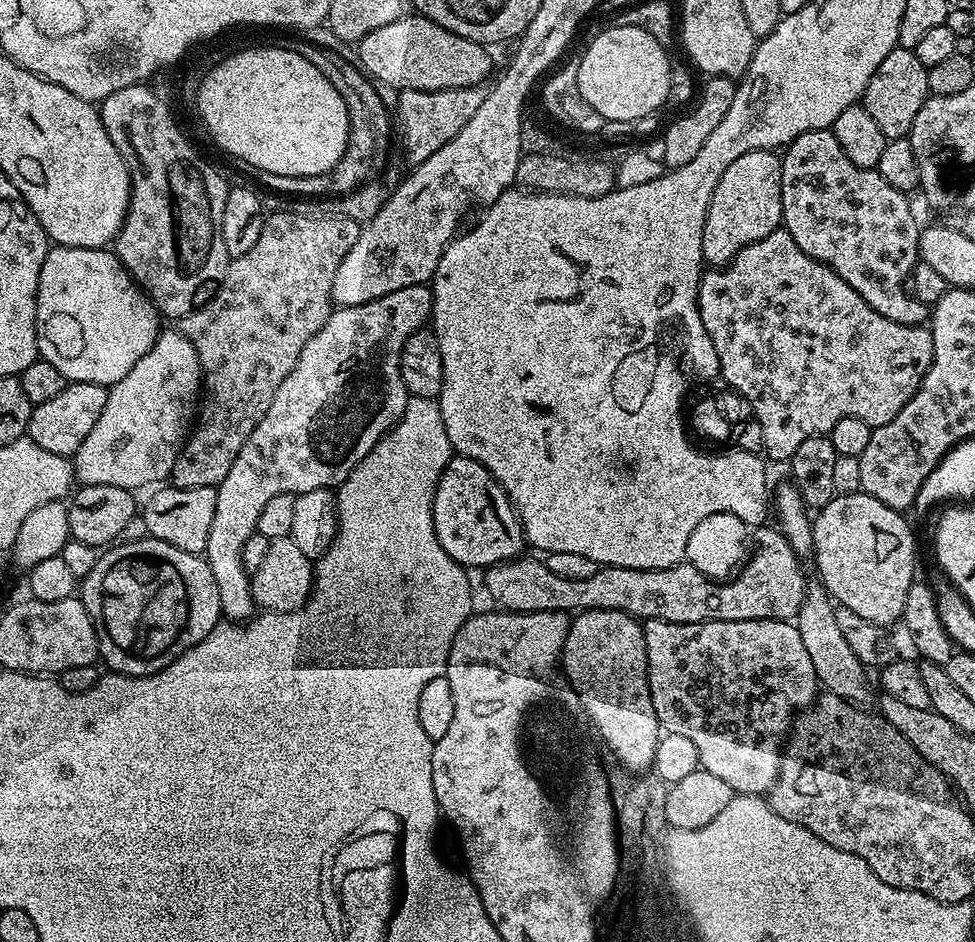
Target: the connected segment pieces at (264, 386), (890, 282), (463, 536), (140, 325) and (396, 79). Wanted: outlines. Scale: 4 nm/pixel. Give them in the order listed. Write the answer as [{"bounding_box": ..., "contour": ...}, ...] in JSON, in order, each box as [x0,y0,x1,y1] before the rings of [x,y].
[{"bounding_box":[170,210,362,488],"contour":[[[287,210],[265,215],[262,234],[246,254],[233,256],[216,293],[190,314],[178,321],[178,331],[194,346],[200,363],[202,395],[199,397],[200,421],[195,421],[184,441],[170,477],[174,488],[216,488],[230,474],[238,450],[250,438],[254,426],[270,410],[278,386],[294,370],[302,346],[322,330],[334,310],[332,279],[342,266],[342,258],[350,254],[350,246],[358,242],[362,225],[350,218],[310,218]]]},{"bounding_box":[780,129,929,325],"contour":[[[831,129],[807,131],[806,134],[799,135],[798,138],[792,140],[791,143],[785,147],[781,157],[780,189],[782,190],[783,227],[785,227],[791,237],[794,238],[794,242],[797,242],[798,246],[801,247],[804,254],[808,254],[816,261],[820,261],[824,265],[833,268],[848,285],[854,287],[854,290],[856,290],[858,294],[861,294],[868,306],[877,310],[878,314],[881,314],[884,318],[889,318],[889,320],[898,322],[900,325],[923,325],[929,321],[929,305],[917,300],[916,297],[910,298],[906,296],[902,286],[906,276],[912,273],[912,269],[916,267],[919,261],[920,233],[922,231],[920,225],[918,226],[914,212],[908,202],[909,197],[905,193],[894,189],[894,186],[890,186],[890,184],[882,178],[880,172],[875,169],[858,167],[854,162],[851,162],[850,158],[847,158],[846,154],[843,153],[842,146],[840,146],[838,140],[834,138]]]},{"bounding_box":[432,454,526,568],"contour":[[[459,454],[453,455],[438,478],[432,517],[439,544],[465,568],[489,568],[515,559],[526,546],[520,520],[502,486],[488,473],[486,466]]]},{"bounding_box":[36,247,162,386],"contour":[[[49,247],[36,291],[36,351],[39,359],[62,370],[68,381],[105,386],[117,384],[134,370],[142,354],[154,346],[162,331],[160,323],[162,317],[155,304],[144,295],[143,288],[133,280],[115,251],[108,248]]]},{"bounding_box":[358,14,492,92],"contour":[[[409,14],[398,18],[398,22],[390,22],[390,26],[378,26],[378,30],[370,30],[366,38],[358,41],[359,48],[359,67],[373,81],[389,84],[398,90],[441,92],[451,88],[474,88],[483,85],[483,80],[487,78],[488,71],[492,68],[492,60],[488,57],[489,49],[485,45],[470,38],[462,38],[419,14]]]}]

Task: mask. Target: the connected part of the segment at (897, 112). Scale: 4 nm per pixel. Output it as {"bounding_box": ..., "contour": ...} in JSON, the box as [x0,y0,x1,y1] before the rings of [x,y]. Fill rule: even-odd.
{"bounding_box":[862,47,930,140],"contour":[[[897,47],[882,58],[882,66],[870,78],[862,97],[862,106],[878,122],[878,130],[887,140],[902,140],[907,137],[912,128],[914,117],[922,110],[925,100],[930,93],[928,90],[928,69],[918,62],[915,51],[911,48]]]}

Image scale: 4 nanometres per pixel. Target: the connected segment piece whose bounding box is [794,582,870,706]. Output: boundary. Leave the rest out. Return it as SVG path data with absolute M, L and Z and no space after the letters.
M812 582L808 585L808 591L804 594L804 601L794 617L794 623L798 634L802 634L802 643L806 651L810 653L810 662L814 662L814 674L819 687L825 693L837 696L843 700L849 700L854 705L860 706L868 696L868 675L869 669L850 650L842 630L838 627L836 617L837 605L834 603L830 593L824 589L819 582Z

